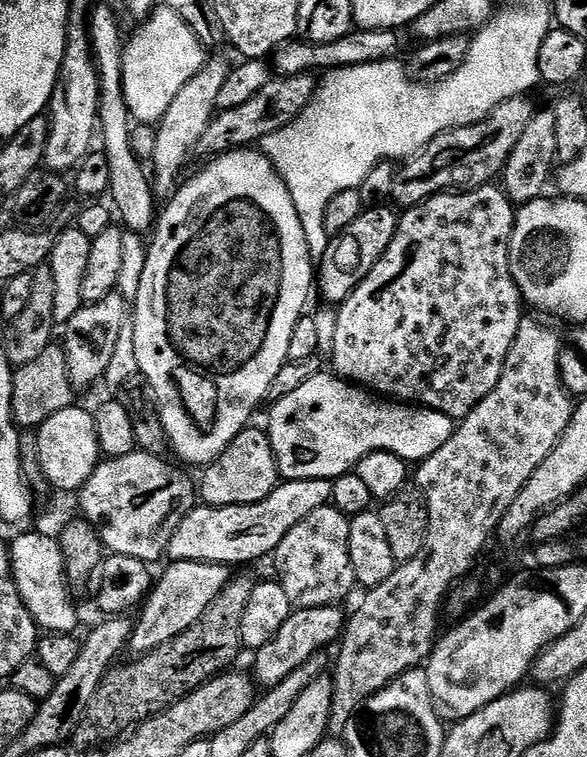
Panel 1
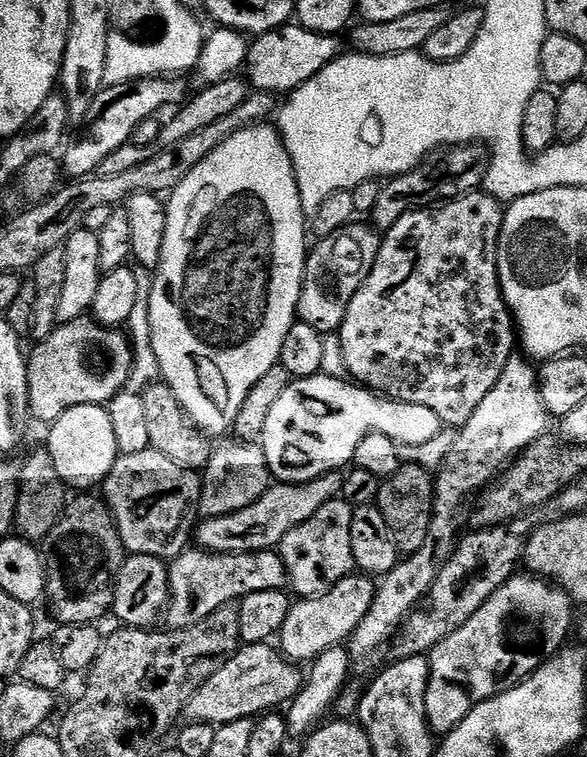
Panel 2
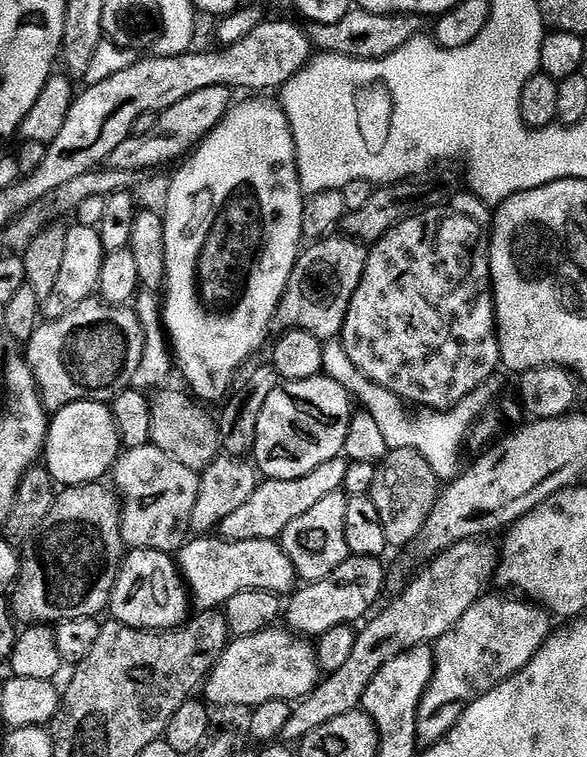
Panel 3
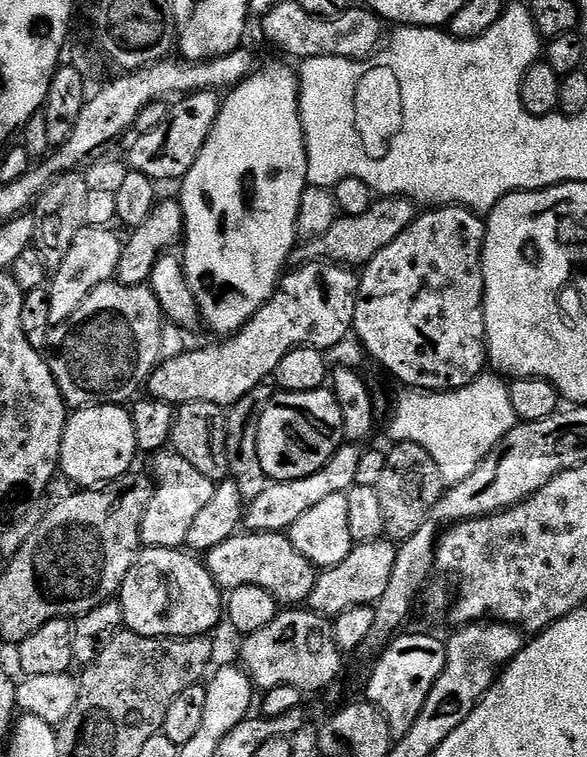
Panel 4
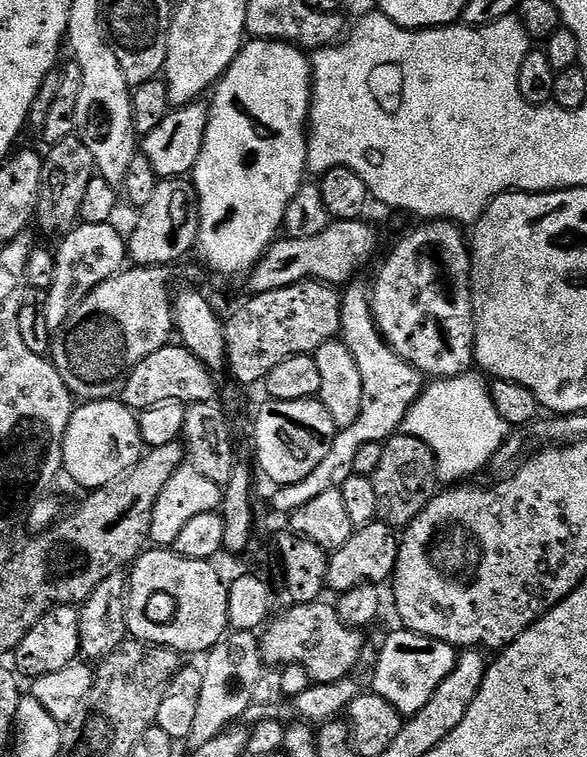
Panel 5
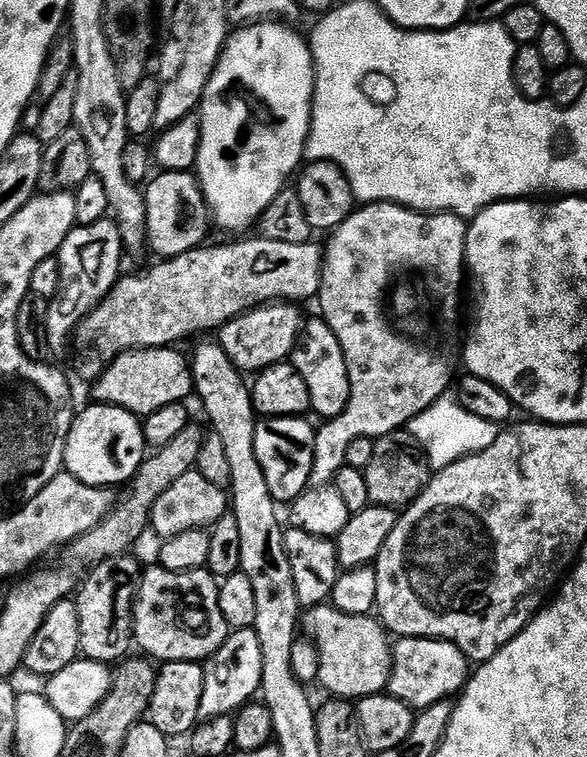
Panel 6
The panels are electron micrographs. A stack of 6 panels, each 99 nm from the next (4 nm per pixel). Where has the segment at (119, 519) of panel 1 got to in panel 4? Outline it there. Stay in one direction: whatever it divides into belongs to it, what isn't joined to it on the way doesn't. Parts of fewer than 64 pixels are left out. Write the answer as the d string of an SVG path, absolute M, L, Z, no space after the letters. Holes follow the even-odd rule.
M161 451L155 460L156 476L154 475L152 496L142 514L140 542L141 545L150 548L183 549L186 545L186 534L190 534L190 525L194 523L194 517L202 511L206 502L210 502L210 494L216 489L216 484L205 474L194 470L194 466L186 462L186 458L171 451Z

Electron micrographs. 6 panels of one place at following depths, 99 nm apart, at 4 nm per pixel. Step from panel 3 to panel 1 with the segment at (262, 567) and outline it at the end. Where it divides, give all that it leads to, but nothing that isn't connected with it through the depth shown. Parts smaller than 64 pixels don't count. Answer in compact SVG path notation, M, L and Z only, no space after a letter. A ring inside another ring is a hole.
M174 560L167 566L169 568L161 576L158 576L152 585L151 592L143 601L142 607L139 609L139 612L141 611L140 617L135 617L132 634L128 638L127 651L129 653L143 654L149 652L174 638L178 638L178 634L190 630L190 626L194 626L194 622L198 622L198 618L202 618L202 614L206 614L206 606L210 606L210 602L214 602L214 598L218 598L218 594L232 581L234 575L233 569L226 564L178 562Z

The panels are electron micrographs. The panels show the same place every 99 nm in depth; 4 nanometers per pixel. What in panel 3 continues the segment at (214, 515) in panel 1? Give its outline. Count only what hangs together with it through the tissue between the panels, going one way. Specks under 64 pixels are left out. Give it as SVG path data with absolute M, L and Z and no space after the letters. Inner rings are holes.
M339 455L302 478L265 479L257 483L254 494L250 494L250 499L238 509L237 513L230 514L230 518L226 518L226 522L220 524L219 535L234 542L276 540L286 530L286 526L294 522L294 518L302 518L302 514L306 514L306 510L311 510L319 500L343 489L348 465L349 461L343 455Z

